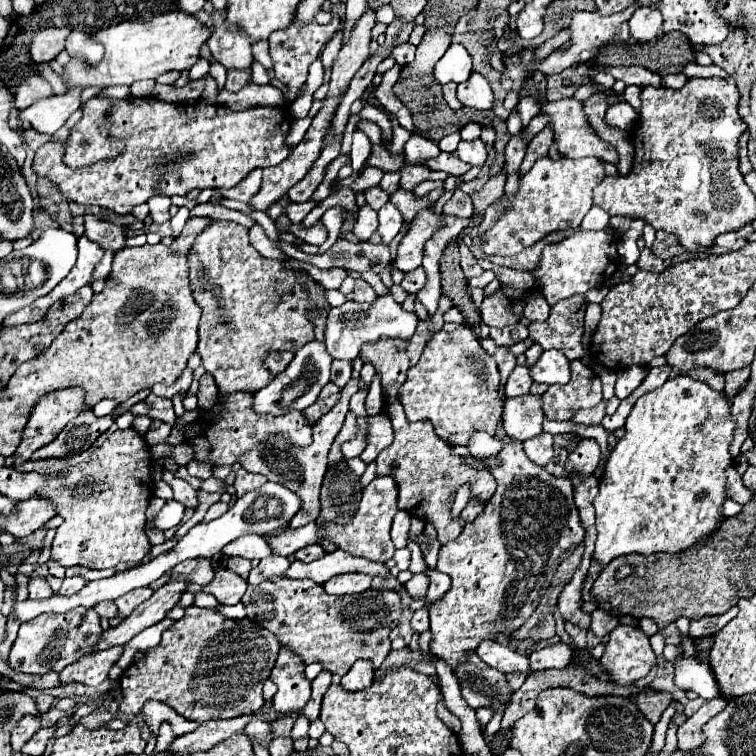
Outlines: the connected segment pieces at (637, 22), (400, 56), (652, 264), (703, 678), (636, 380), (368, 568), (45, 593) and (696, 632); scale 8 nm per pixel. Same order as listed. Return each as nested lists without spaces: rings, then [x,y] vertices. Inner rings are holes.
[[[637,8],[629,18],[631,38],[637,42],[649,42],[659,36],[659,28],[663,24],[661,12],[655,8]]]
[[[403,43],[396,46],[391,55],[394,57],[396,63],[400,66],[404,66],[414,60],[416,53],[416,46],[410,43]]]
[[[641,238],[637,240],[637,246],[639,246],[639,250],[641,250],[641,256],[639,256],[639,260],[637,260],[637,268],[639,268],[639,270],[647,270],[647,272],[663,272],[663,270],[665,270],[663,260],[657,258],[657,256],[645,246],[645,242],[643,242]]]
[[[667,644],[663,656],[675,668],[675,686],[681,690],[697,692],[703,700],[719,696],[719,688],[709,664],[699,662],[693,656],[687,656],[679,650],[677,644]]]
[[[631,366],[631,368],[625,368],[617,374],[617,384],[615,384],[615,396],[617,398],[627,398],[635,388],[641,386],[643,378],[645,378],[645,368],[639,368],[639,366]]]
[[[335,550],[335,552],[325,554],[323,558],[313,560],[309,564],[303,564],[299,560],[291,562],[285,576],[287,578],[309,578],[317,584],[323,584],[323,582],[327,582],[329,578],[333,578],[341,572],[363,572],[363,574],[369,574],[369,576],[389,574],[385,564],[371,562],[371,560],[365,560],[365,558],[355,558],[355,556],[351,556],[343,550]]]
[[[29,578],[29,598],[43,600],[43,598],[49,598],[51,594],[53,590],[45,578]]]
[[[733,606],[731,610],[727,610],[725,614],[721,616],[715,616],[715,618],[699,618],[699,620],[691,620],[689,624],[689,634],[693,638],[702,638],[706,636],[713,636],[715,632],[719,632],[729,620],[733,620],[737,616],[737,606]]]

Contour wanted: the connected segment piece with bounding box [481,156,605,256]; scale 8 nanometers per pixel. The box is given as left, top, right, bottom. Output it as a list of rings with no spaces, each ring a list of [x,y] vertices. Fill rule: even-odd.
[[[547,156],[539,158],[535,166],[521,178],[517,198],[511,208],[497,220],[497,224],[481,236],[481,250],[485,254],[497,256],[513,256],[523,248],[535,244],[545,234],[553,230],[569,230],[579,228],[581,220],[591,208],[593,188],[605,178],[603,166],[595,158],[581,160],[549,160]]]

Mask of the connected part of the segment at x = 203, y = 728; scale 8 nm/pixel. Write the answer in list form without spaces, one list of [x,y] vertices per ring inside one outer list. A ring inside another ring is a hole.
[[[243,714],[237,718],[229,720],[211,720],[203,722],[195,732],[177,736],[175,742],[167,748],[167,752],[175,754],[191,754],[191,752],[201,752],[201,750],[211,750],[231,734],[239,734],[245,730],[245,726],[253,720],[251,714]]]

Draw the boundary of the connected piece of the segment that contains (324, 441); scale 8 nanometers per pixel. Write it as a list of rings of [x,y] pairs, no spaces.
[[[351,380],[345,384],[345,388],[341,390],[341,400],[337,402],[337,406],[333,410],[329,410],[323,418],[319,418],[319,422],[313,424],[313,442],[305,448],[297,448],[289,442],[283,442],[283,438],[269,438],[267,442],[257,444],[253,450],[249,450],[247,454],[243,454],[239,458],[239,464],[249,470],[249,472],[257,472],[267,476],[267,480],[271,482],[279,482],[283,486],[287,486],[289,490],[293,490],[295,494],[299,494],[301,502],[303,502],[303,510],[299,510],[299,514],[289,522],[291,528],[301,528],[313,520],[317,520],[319,516],[319,488],[323,482],[323,474],[327,470],[327,454],[329,448],[335,440],[335,436],[339,434],[345,414],[349,410],[349,398],[357,392],[357,380]]]

